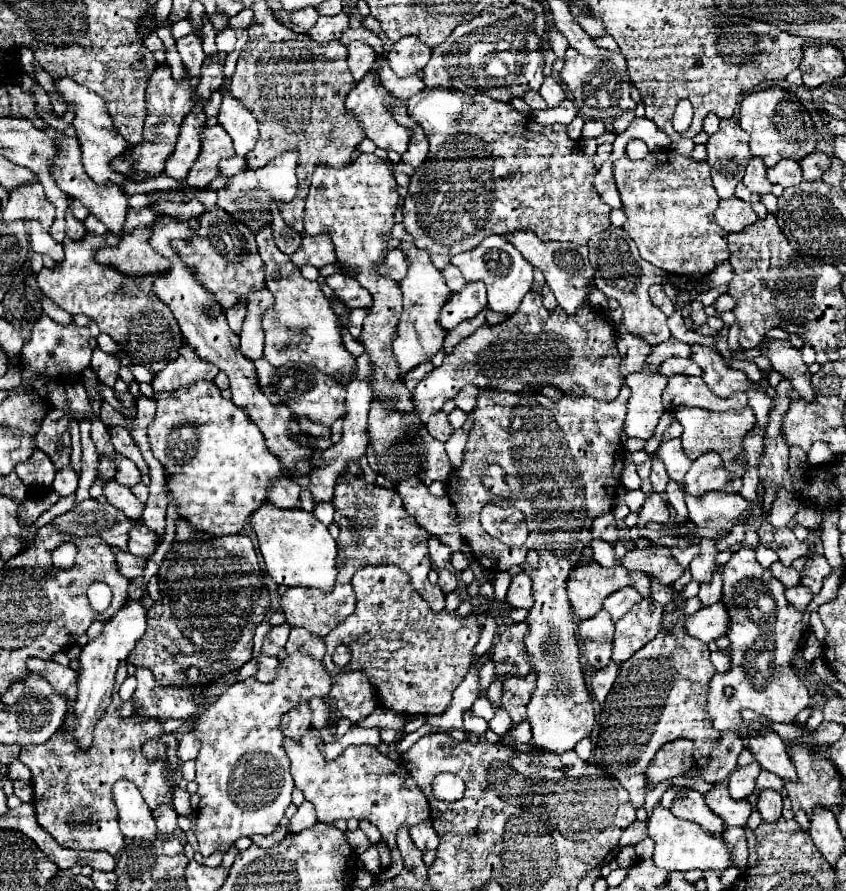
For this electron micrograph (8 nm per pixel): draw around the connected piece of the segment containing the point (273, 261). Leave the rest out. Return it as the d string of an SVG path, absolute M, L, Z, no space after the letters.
M263 227L255 237L259 245L259 255L265 263L265 285L273 293L275 303L263 317L265 331L265 351L263 357L273 365L281 367L285 363L305 363L313 365L327 375L335 377L337 373L355 373L355 357L345 349L337 317L331 309L331 301L323 295L317 281L307 281L299 267L295 267L289 255L281 253L273 241L273 229Z

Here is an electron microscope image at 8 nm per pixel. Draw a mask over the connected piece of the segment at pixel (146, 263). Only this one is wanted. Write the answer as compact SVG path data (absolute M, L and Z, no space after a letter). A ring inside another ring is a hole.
M139 225L133 233L123 235L117 247L101 247L95 253L95 261L111 265L127 277L165 273L169 269L169 261L149 245L149 237L151 225Z

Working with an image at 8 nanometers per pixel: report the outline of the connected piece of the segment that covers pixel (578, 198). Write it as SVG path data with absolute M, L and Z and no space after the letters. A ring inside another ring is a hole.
M423 89L417 95L413 95L409 99L409 115L423 127L427 139L429 139L429 155L425 159L425 163L421 163L415 173L411 175L411 183L409 183L409 195L403 201L403 227L405 231L413 237L415 247L423 249L431 255L431 261L437 269L443 269L445 265L449 265L449 259L457 253L469 251L473 247L477 247L485 237L489 235L503 235L505 231L517 231L517 229L531 229L537 237L541 237L543 241L571 241L577 245L587 245L587 241L595 235L605 231L611 221L609 221L609 207L605 203L601 203L597 191L593 191L593 177L595 177L595 167L593 161L581 151L579 141L569 139L565 125L551 125L551 127L543 127L539 123L535 123L531 117L525 117L523 113L515 111L509 103L501 103L495 101L487 95L469 95L469 93L461 93L461 91L449 91L449 89Z

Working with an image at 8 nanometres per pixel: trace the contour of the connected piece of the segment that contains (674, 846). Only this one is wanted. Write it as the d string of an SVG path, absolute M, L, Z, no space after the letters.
M655 805L653 815L647 823L647 835L655 843L653 851L653 863L661 869L667 871L689 871L689 869L715 869L715 871L725 871L729 867L729 851L725 849L725 843L721 835L705 835L697 823L685 823L677 819L669 809Z

